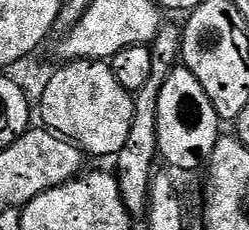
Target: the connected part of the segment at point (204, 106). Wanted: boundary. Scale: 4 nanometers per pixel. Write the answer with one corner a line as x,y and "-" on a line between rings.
175,67
168,72
165,83
159,92
157,99
157,143
159,144
158,156
164,157
170,168
175,169
195,169
199,164
206,162
210,158
215,144
221,136
221,122
217,111
213,107
213,103
209,99
209,95
205,95
205,87
201,87
201,83
197,83
197,75
193,75
193,71
189,71
185,67

